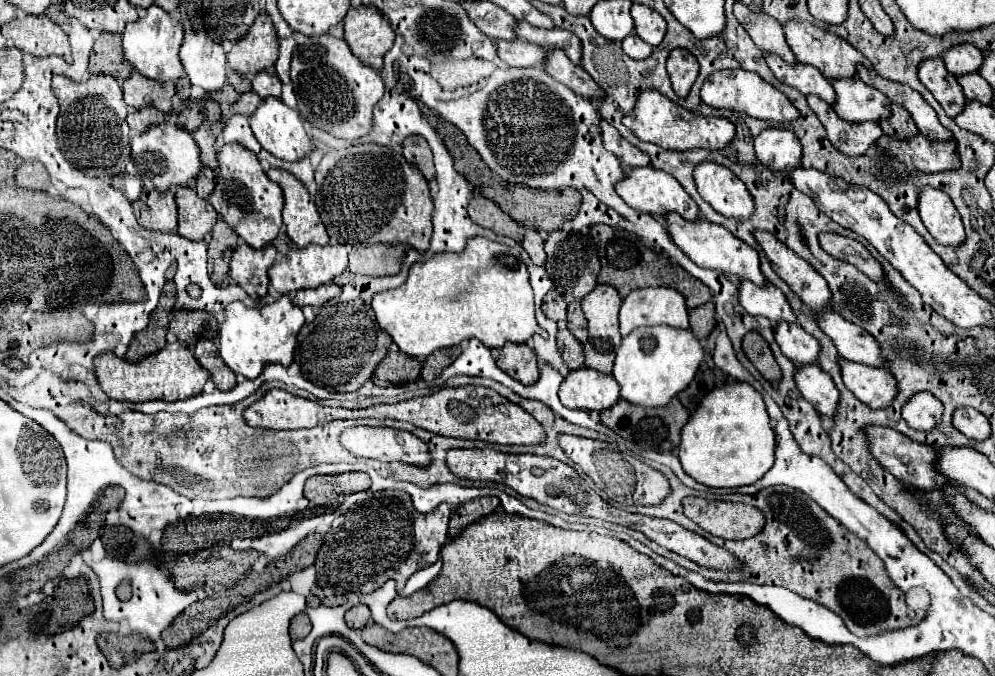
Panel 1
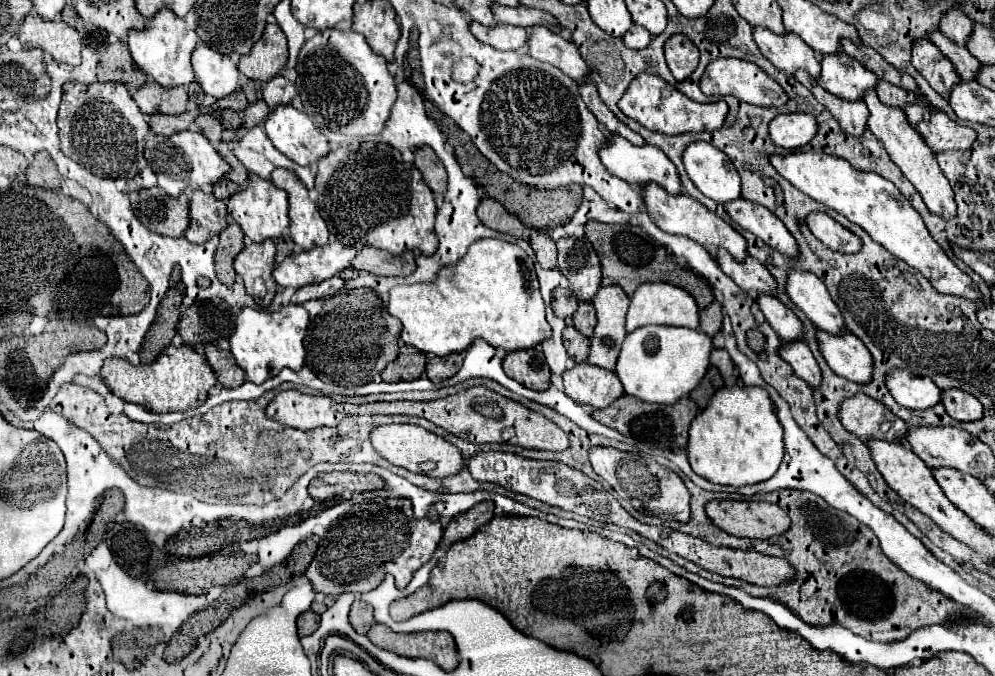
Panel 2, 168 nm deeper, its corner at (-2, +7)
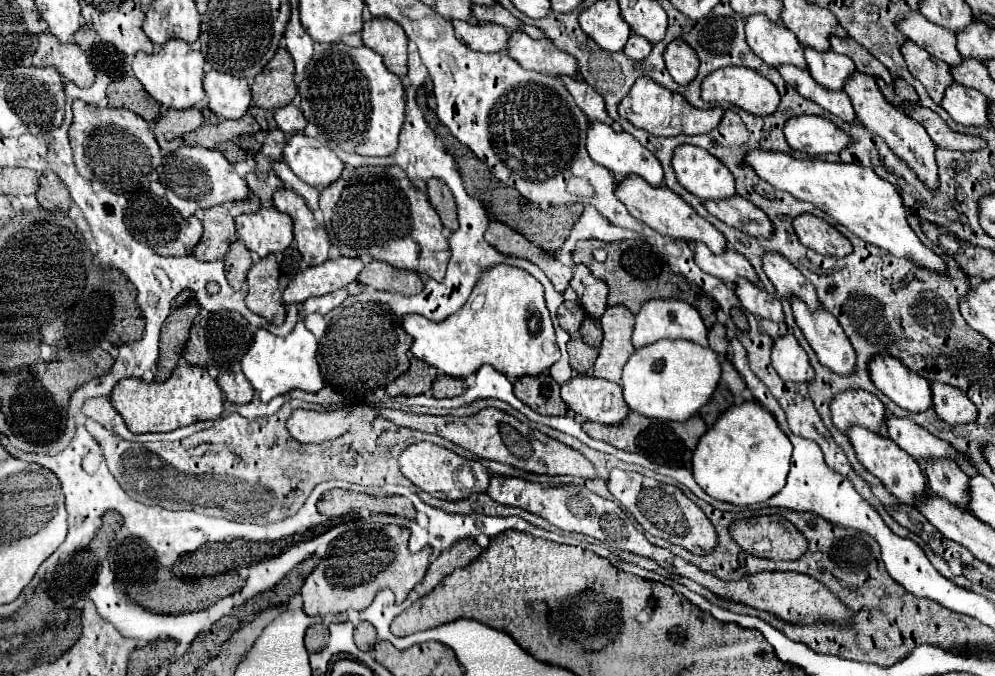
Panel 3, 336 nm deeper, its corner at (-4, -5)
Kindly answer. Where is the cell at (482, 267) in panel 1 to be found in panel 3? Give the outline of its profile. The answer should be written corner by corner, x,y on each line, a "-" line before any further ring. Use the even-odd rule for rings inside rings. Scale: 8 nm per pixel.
498,264
496,268
484,272
484,276
480,276
480,284
476,284
476,290
472,290
468,302
456,314
448,316
444,322
436,324
424,320
424,316
420,314
412,314
404,318
404,330
414,338
410,350
416,358
428,362
430,366
438,368
446,376
454,376
454,378
466,378
468,374
474,374
484,364
494,366
498,372
510,378
538,376
560,358
560,350
554,342
554,326
550,320
550,312
544,304
542,284
528,272
504,264

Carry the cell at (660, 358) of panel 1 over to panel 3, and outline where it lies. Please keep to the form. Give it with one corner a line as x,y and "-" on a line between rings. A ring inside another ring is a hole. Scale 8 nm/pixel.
658,340
638,348
624,366
624,400
632,412
648,418
686,422
708,404
720,380
718,354
686,340

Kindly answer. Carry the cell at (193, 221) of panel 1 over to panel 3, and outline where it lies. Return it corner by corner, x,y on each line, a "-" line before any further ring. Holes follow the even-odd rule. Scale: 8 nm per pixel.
210,208
204,212
204,236
200,244
194,248
194,256
204,262
222,260
230,248
230,244
236,240
236,226
234,218
230,216
228,208

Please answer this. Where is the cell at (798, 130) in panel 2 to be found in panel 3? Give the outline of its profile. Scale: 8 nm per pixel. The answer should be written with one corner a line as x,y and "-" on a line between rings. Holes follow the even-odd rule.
794,116
784,126
788,144
808,156
840,152
852,144
852,138
822,116

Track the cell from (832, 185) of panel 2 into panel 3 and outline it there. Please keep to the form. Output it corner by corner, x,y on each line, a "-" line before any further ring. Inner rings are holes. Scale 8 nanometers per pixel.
750,150
746,152
744,162
774,188
790,192
794,198
818,206
864,242
876,244
894,256
904,256
920,266
926,266
928,270
944,272
944,260
926,248
910,228
898,190
890,182
882,180
872,168
864,168
860,164
834,164
824,160
794,158
774,150

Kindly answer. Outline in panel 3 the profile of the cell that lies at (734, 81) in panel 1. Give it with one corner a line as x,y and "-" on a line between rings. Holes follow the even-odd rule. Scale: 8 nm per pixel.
724,66
720,70
714,70
702,80
702,100
704,102
730,102
754,116
768,116
776,112
780,96
778,96
776,86
768,78
760,76
758,72
748,70
744,66

